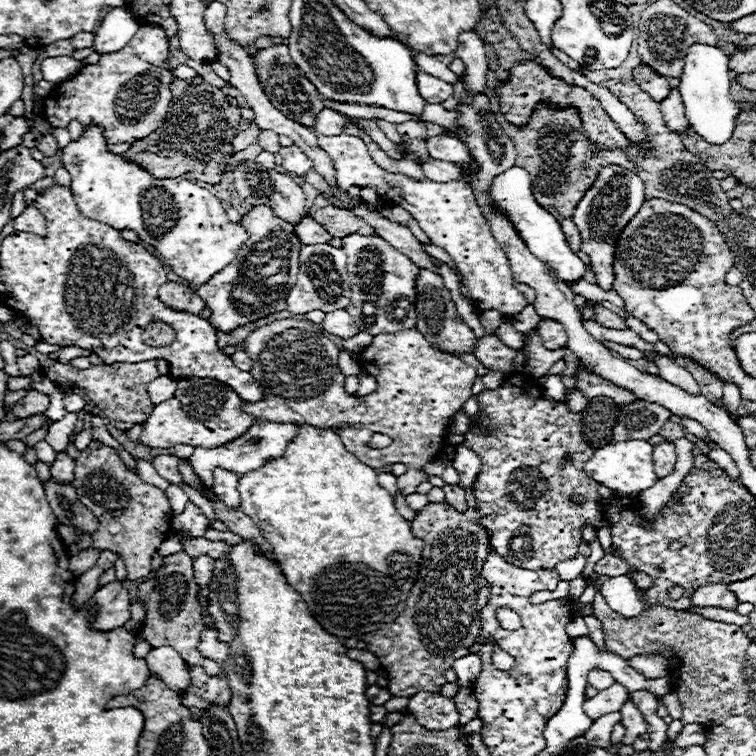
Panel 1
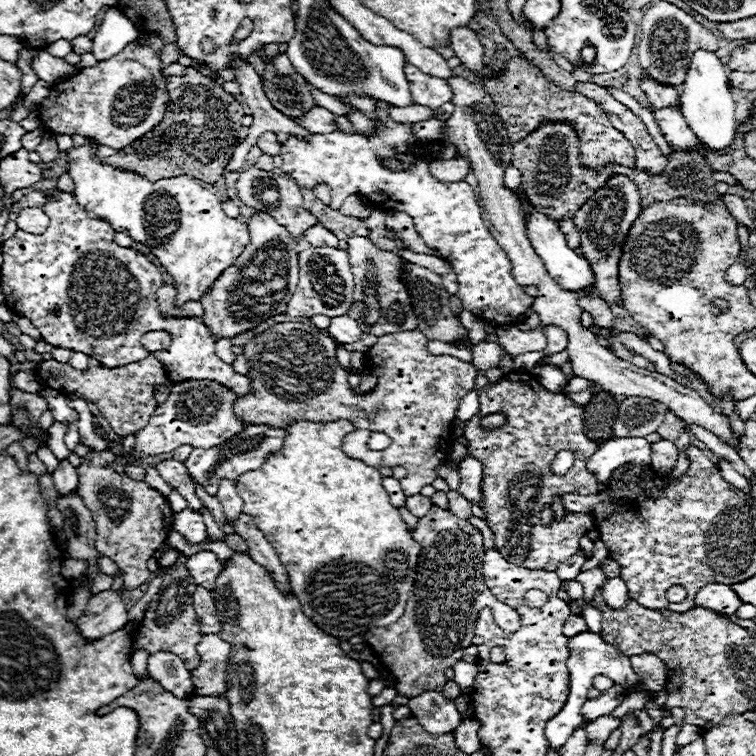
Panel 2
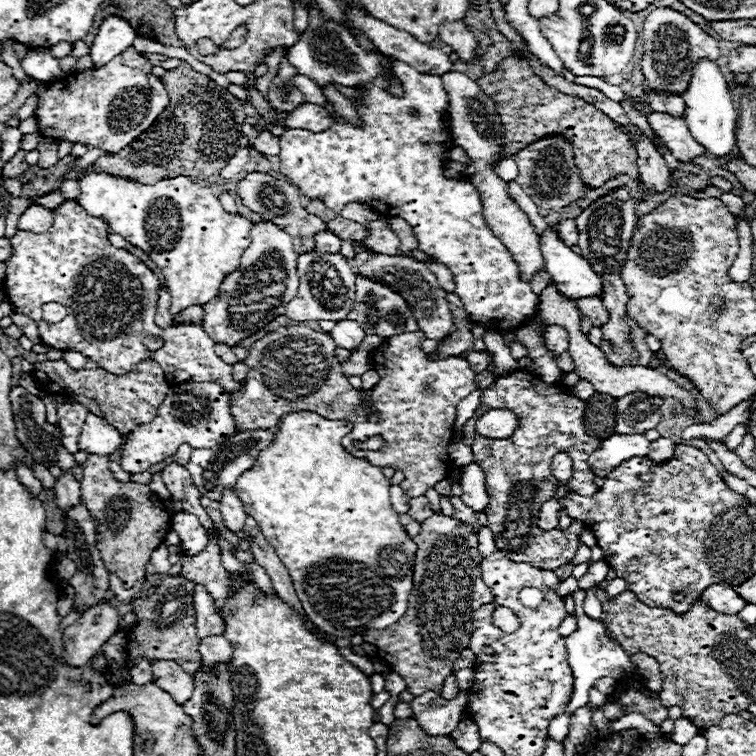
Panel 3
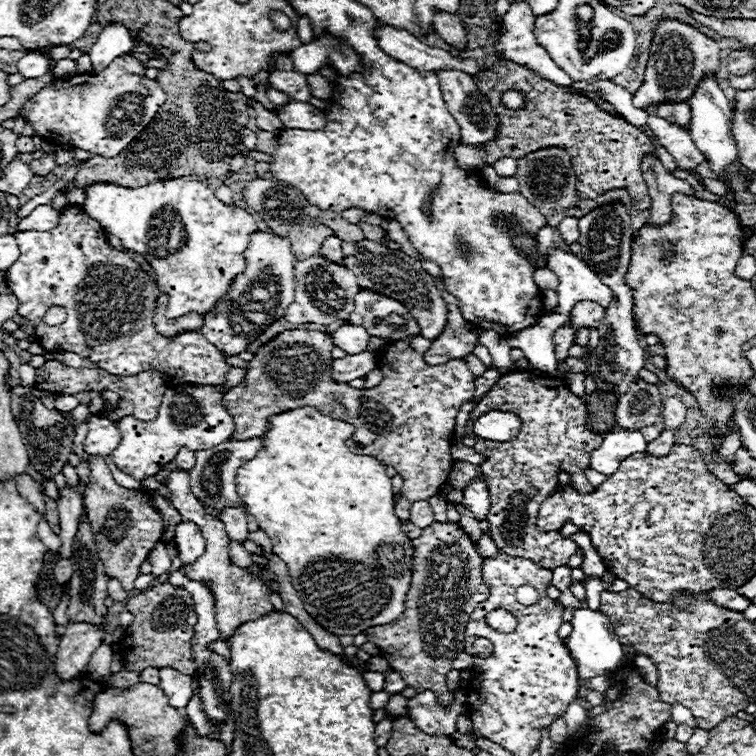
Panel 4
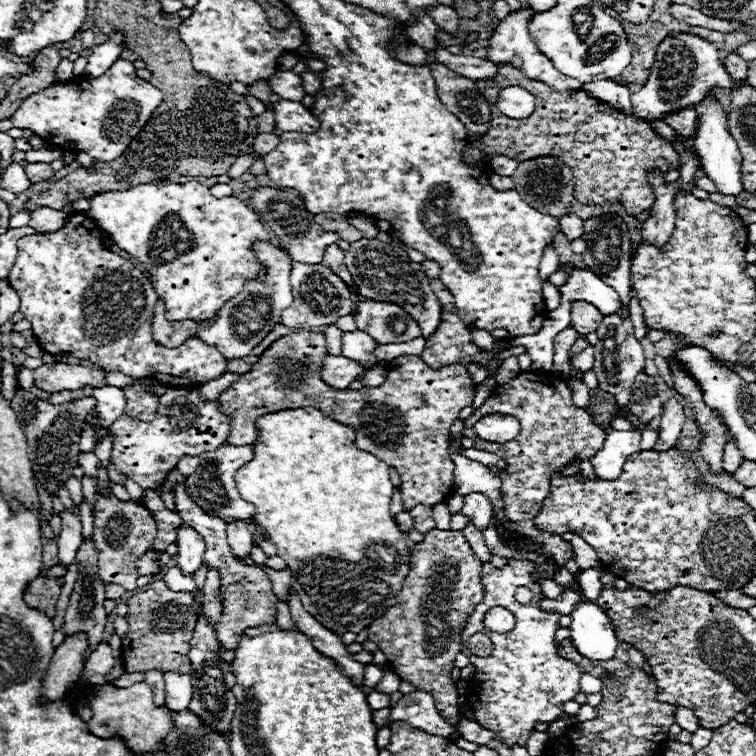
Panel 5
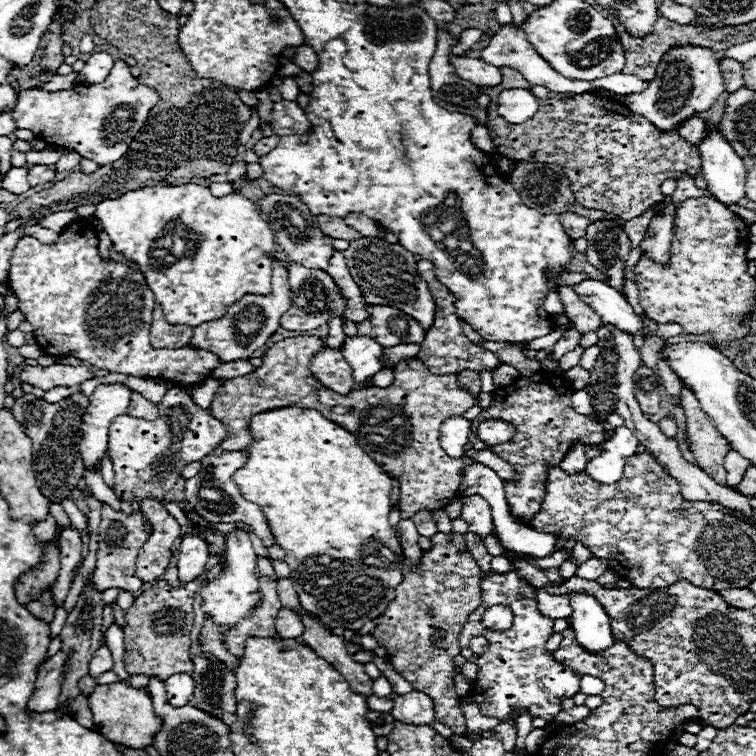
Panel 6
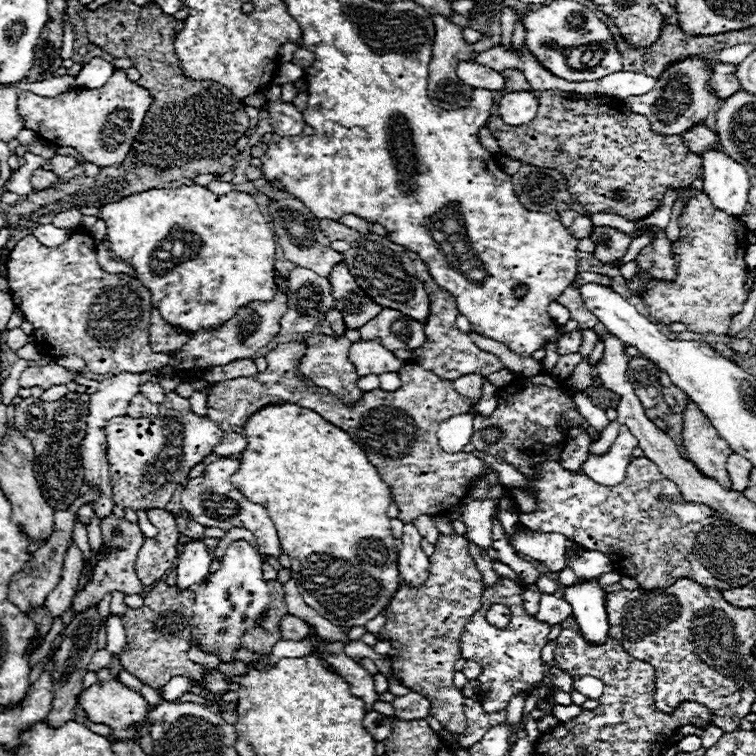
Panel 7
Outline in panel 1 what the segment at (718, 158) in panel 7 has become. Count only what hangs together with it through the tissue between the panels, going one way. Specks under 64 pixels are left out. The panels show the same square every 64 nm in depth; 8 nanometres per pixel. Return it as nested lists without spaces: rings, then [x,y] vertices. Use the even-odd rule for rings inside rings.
[[[696,44],[684,56],[684,76],[678,84],[684,104],[684,114],[694,132],[710,144],[724,144],[734,134],[734,118],[738,116],[738,104],[730,98],[728,72],[730,72],[728,56],[720,48]]]

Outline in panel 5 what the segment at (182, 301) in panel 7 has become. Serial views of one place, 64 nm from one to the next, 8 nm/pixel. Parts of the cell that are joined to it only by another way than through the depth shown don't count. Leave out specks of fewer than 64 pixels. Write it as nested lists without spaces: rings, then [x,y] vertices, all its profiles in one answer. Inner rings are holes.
[[[198,182],[144,184],[124,192],[98,194],[90,206],[90,220],[108,232],[120,250],[148,266],[170,322],[214,318],[228,300],[244,290],[248,280],[266,276],[252,246],[256,240],[270,242],[270,234],[260,214],[240,198],[214,198]]]

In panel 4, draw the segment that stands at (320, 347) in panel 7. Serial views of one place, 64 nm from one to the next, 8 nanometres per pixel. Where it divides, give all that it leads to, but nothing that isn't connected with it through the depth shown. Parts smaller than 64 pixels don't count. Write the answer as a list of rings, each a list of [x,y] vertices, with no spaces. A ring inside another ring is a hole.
[[[362,352],[360,356],[344,356],[332,360],[332,380],[350,382],[354,378],[364,378],[374,368],[376,368],[376,358],[370,352]]]

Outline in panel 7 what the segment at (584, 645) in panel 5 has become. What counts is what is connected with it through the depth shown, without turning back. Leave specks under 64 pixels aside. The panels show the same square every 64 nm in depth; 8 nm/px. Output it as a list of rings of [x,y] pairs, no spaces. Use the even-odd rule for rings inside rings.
[[[590,578],[584,580],[582,584],[574,584],[564,588],[564,600],[572,606],[572,614],[576,616],[580,630],[584,632],[584,638],[588,638],[590,642],[598,642],[602,644],[608,636],[608,614],[606,614],[606,590],[602,584],[598,584],[598,578]]]

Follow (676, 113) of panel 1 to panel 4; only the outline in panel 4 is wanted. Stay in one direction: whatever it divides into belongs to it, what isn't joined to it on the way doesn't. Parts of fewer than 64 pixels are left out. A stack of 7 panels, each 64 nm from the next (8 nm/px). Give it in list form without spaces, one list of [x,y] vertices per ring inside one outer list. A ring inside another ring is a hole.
[[[648,116],[648,126],[660,144],[672,154],[678,168],[692,172],[704,160],[684,128],[678,128],[660,116]]]

